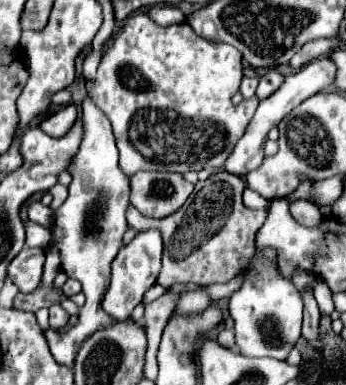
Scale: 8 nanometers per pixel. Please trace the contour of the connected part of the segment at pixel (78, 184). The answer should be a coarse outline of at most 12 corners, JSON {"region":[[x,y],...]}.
{"region":[[83,99],[83,139],[51,243],[83,285],[79,323],[45,331],[57,363],[113,323],[101,309],[131,205],[105,113]]}

